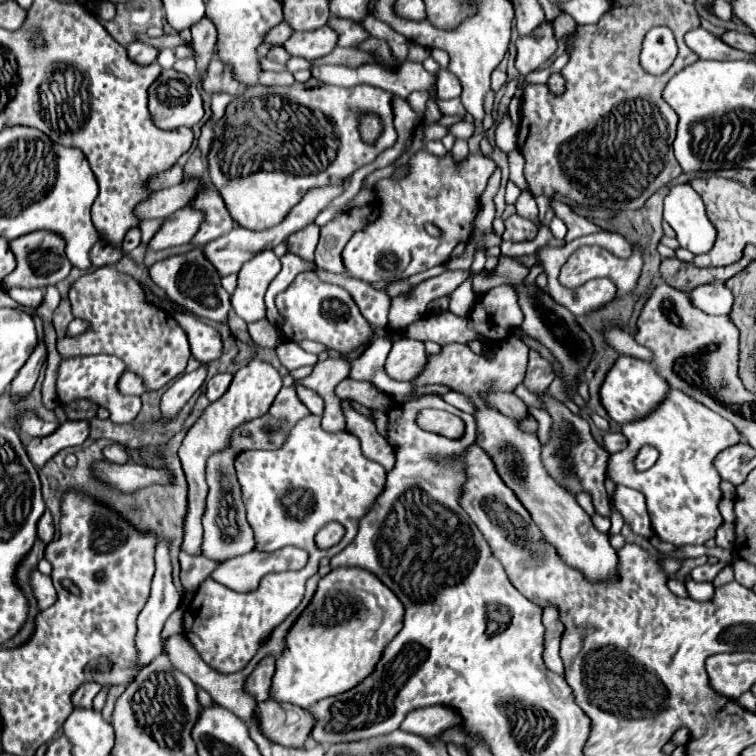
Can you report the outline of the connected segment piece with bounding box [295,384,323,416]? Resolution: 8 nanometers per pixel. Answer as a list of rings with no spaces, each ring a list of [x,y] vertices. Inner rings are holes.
[[[295,384],[295,390],[297,390],[297,396],[301,398],[301,402],[303,402],[313,414],[317,414],[317,416],[323,414],[323,398],[321,398],[321,396],[317,396],[311,388],[305,388],[305,386],[301,386],[301,384]]]

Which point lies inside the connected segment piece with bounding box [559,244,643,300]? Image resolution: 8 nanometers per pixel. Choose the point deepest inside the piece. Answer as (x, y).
(589, 262)

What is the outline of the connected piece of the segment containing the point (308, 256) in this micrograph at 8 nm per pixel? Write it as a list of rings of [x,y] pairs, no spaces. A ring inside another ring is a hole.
[[[309,224],[307,228],[291,234],[287,238],[287,246],[289,246],[289,252],[305,258],[305,260],[313,260],[313,248],[317,246],[317,240],[319,240],[319,232],[321,228],[317,224]]]

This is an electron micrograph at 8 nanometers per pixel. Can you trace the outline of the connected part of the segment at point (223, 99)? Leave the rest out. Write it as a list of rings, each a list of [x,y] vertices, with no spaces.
[[[217,92],[217,96],[213,96],[213,100],[211,100],[211,110],[213,110],[213,120],[215,120],[215,122],[223,116],[223,112],[225,112],[225,108],[227,108],[227,104],[229,104],[231,100],[233,100],[233,98],[231,98],[229,94],[225,94],[225,92]]]

